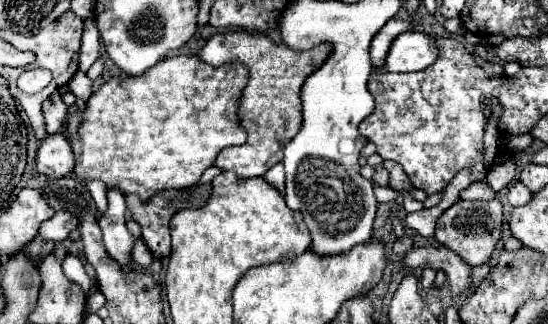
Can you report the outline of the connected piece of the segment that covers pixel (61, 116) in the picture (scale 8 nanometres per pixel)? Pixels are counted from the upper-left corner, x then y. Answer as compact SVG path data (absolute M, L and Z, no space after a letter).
M54 92L54 96L50 96L50 100L46 100L46 104L42 106L42 112L44 112L44 120L46 120L46 132L48 134L60 132L66 116L68 116L68 106L62 102L60 92Z

